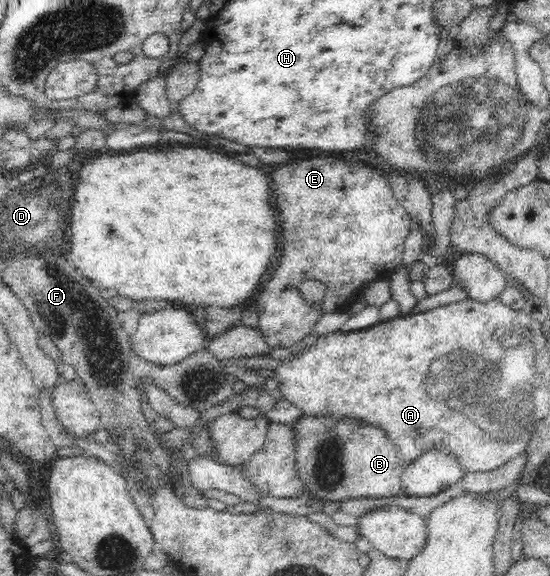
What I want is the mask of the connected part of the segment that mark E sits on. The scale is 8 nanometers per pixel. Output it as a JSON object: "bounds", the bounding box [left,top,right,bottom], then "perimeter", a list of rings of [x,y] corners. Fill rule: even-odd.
{"bounds":[256,157,414,347],"perimeter":[[[314,157],[294,159],[279,165],[269,175],[277,206],[278,269],[274,277],[261,289],[256,307],[258,308],[258,330],[270,346],[290,347],[310,335],[323,313],[338,312],[348,307],[349,297],[358,289],[374,280],[388,278],[395,267],[402,264],[404,241],[410,233],[414,217],[398,203],[389,180],[376,168],[361,162],[342,161],[336,157]],[[308,279],[326,285],[323,301],[314,307],[308,305],[298,290],[298,285]]]}

